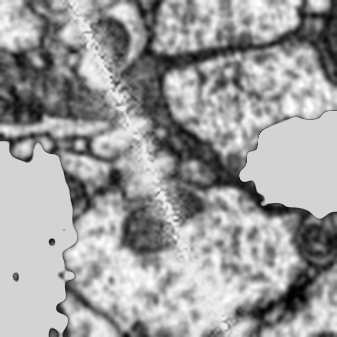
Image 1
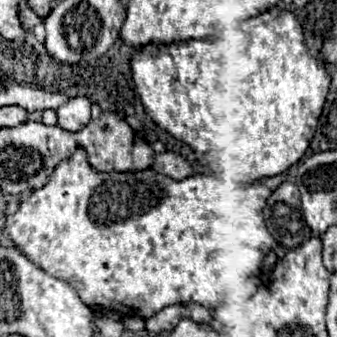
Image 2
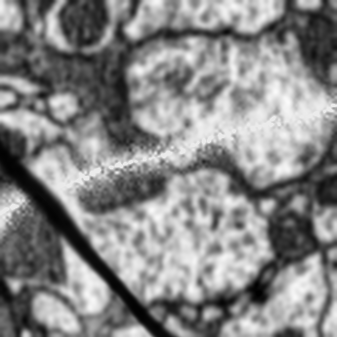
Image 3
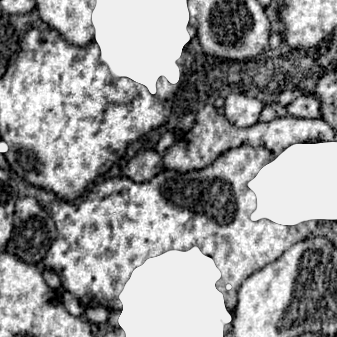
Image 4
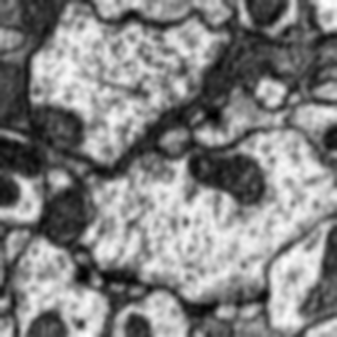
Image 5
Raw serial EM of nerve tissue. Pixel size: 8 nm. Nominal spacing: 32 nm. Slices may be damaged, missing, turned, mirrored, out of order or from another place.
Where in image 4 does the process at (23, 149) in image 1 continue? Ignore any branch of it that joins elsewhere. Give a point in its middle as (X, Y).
(307, 108)

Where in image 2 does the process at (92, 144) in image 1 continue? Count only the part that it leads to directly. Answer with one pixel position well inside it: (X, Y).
(76, 115)

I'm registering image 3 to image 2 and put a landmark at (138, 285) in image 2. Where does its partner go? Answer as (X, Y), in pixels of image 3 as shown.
(133, 274)

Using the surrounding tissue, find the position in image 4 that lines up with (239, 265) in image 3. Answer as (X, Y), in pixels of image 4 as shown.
(79, 270)

